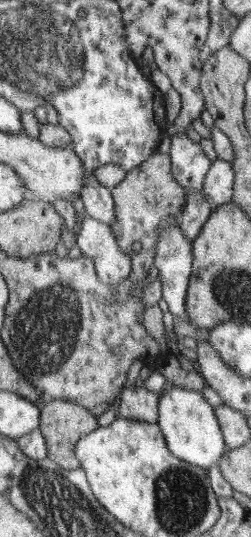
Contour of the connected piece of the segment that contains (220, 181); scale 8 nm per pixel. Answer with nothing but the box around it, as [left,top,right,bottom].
[201,159,234,205]

